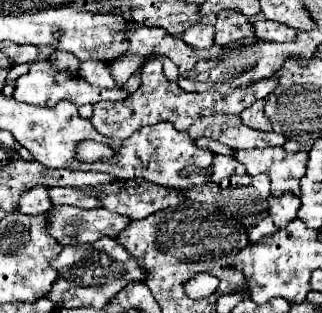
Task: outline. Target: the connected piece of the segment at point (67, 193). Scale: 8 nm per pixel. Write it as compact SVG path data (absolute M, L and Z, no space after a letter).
M48 188L48 196L54 206L60 206L60 204L72 204L72 206L80 206L80 208L100 206L100 202L94 196L88 196L88 194L80 192L78 188Z

